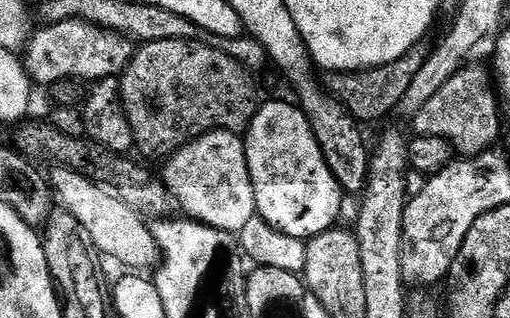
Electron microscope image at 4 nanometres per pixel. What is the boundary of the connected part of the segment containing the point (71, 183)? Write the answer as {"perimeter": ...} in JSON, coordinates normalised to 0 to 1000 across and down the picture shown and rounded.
{"perimeter":[[[106,528],[100,531],[98,553],[116,638],[145,679],[190,796],[206,792],[208,802],[237,818],[251,849],[282,849],[275,843],[290,843],[300,827],[298,843],[316,814],[314,780],[280,686],[235,632],[225,601],[173,566],[161,544],[149,544],[141,531]]]}

